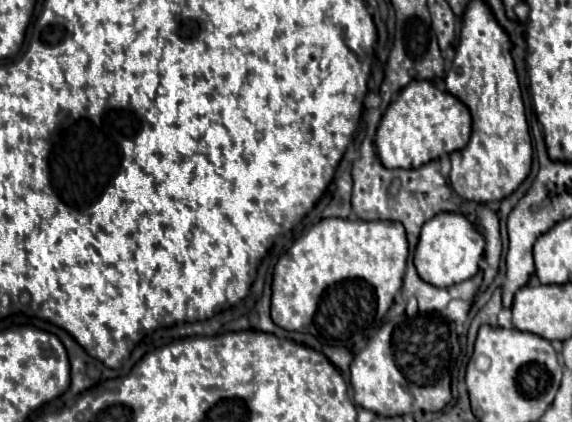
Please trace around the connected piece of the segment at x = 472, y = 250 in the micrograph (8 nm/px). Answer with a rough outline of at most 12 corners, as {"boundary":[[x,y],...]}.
{"boundary":[[462,213],[422,227],[418,275],[436,287],[478,273],[484,237]]}

